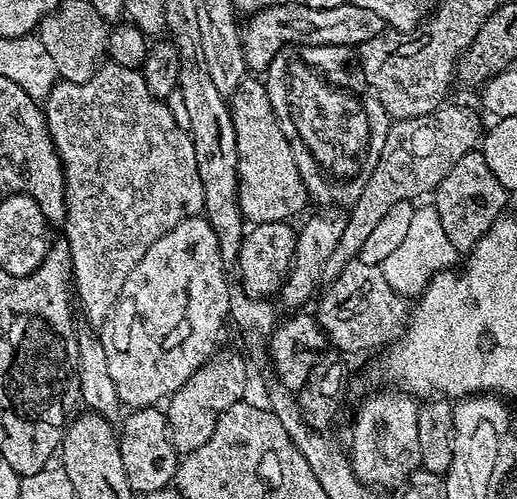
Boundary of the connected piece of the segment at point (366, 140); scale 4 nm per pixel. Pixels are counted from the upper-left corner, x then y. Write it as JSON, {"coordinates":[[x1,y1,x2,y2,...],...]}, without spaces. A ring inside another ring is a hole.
{"coordinates":[[283,52,274,57,269,70,265,71,264,81,268,100,272,100,274,115,292,148,296,168,300,168,306,193,313,201,315,198,322,208,337,207,334,206,337,202,353,204,360,192,364,192,364,184,368,184,368,176,372,176,372,168,376,168,384,152,384,140,390,131,392,119,374,93,353,94,346,87,344,75,338,74,335,78,326,79,321,68,302,55,305,53,290,53]]}

